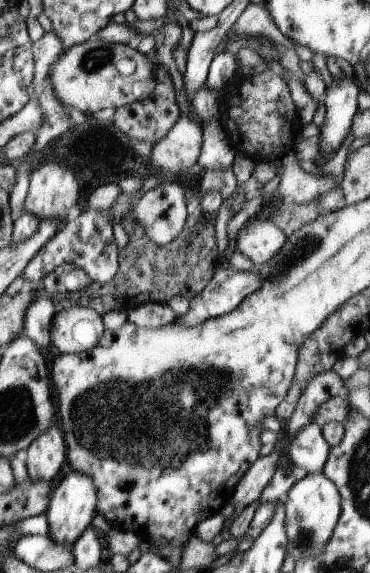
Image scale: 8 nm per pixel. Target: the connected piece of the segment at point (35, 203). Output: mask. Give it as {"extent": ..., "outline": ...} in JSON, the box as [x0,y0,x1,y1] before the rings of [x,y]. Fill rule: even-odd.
{"extent":[24,163,79,224],"outline":[[[45,163],[30,175],[24,209],[39,221],[55,219],[64,224],[78,197],[79,185],[73,171],[63,163]]]}

